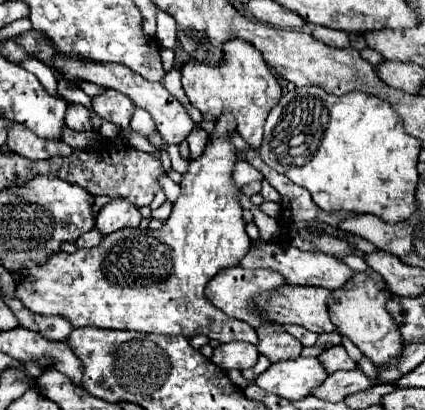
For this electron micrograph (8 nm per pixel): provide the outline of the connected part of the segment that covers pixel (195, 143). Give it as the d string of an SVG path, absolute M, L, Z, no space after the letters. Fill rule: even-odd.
M193 130L189 136L187 136L187 142L189 142L189 150L191 150L191 158L197 158L199 152L205 150L207 142L209 142L209 134L205 130Z

